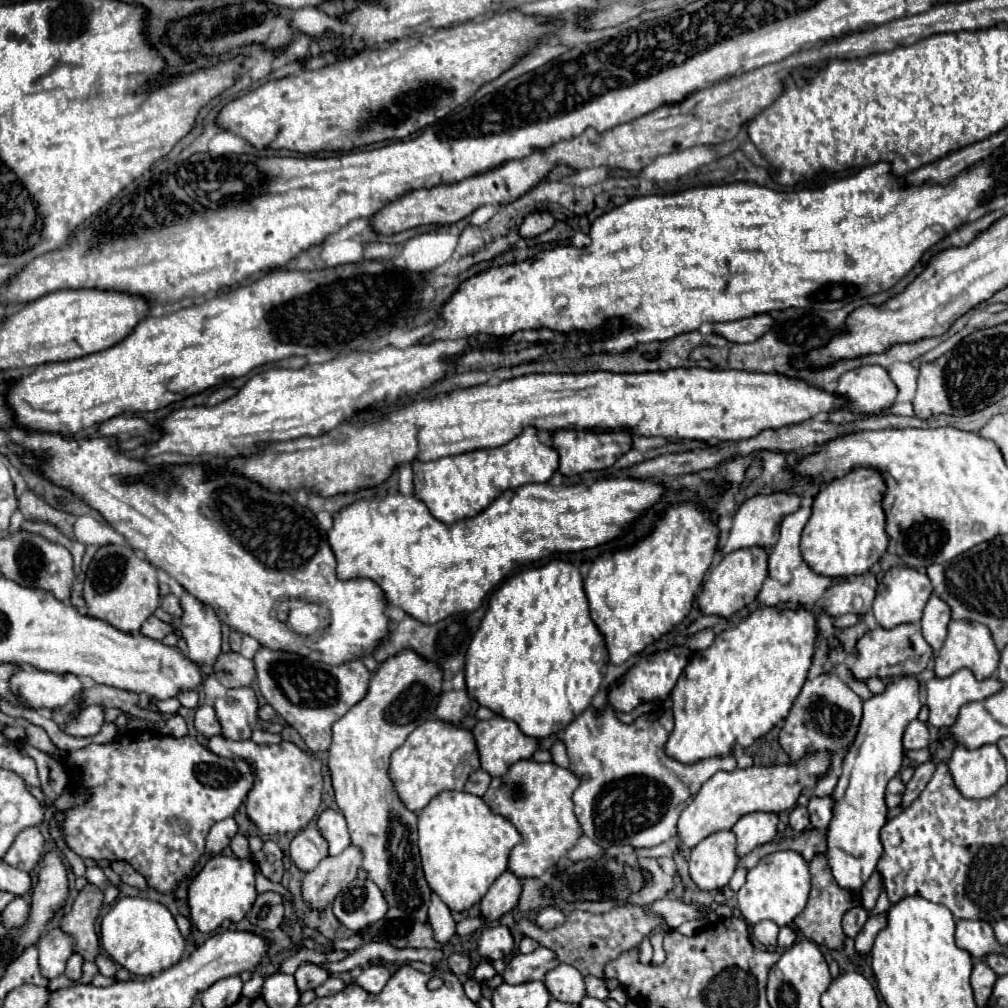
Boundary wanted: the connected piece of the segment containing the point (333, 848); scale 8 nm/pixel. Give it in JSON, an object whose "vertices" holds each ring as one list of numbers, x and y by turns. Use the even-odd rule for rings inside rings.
{"vertices":[[325,809,317,819,317,829,329,843,329,855,339,855,351,845,345,817,339,811]]}

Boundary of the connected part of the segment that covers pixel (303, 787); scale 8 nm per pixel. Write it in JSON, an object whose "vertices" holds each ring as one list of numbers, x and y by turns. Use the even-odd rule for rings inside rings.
{"vertices":[[219,735,209,739,209,749,219,757,227,759,245,759,253,771,255,779,251,791,247,793,245,807,247,817,257,825,263,835,285,835,297,833,307,827,307,823,317,815,321,807,321,761,313,755,307,755,291,741,281,741,277,745,255,745,253,741,229,741]]}

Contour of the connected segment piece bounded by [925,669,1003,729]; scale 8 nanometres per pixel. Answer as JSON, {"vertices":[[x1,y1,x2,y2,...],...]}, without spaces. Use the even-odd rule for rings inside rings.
{"vertices":[[961,669,951,677,933,677,925,683,929,725,945,729,955,723,959,709,971,701,983,701,1003,687,997,679,977,681,969,669]]}

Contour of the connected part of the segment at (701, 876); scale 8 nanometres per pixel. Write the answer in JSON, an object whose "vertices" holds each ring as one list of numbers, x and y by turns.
{"vertices":[[719,831,693,847,689,875,701,891,719,891,729,883,737,861,733,831]]}

